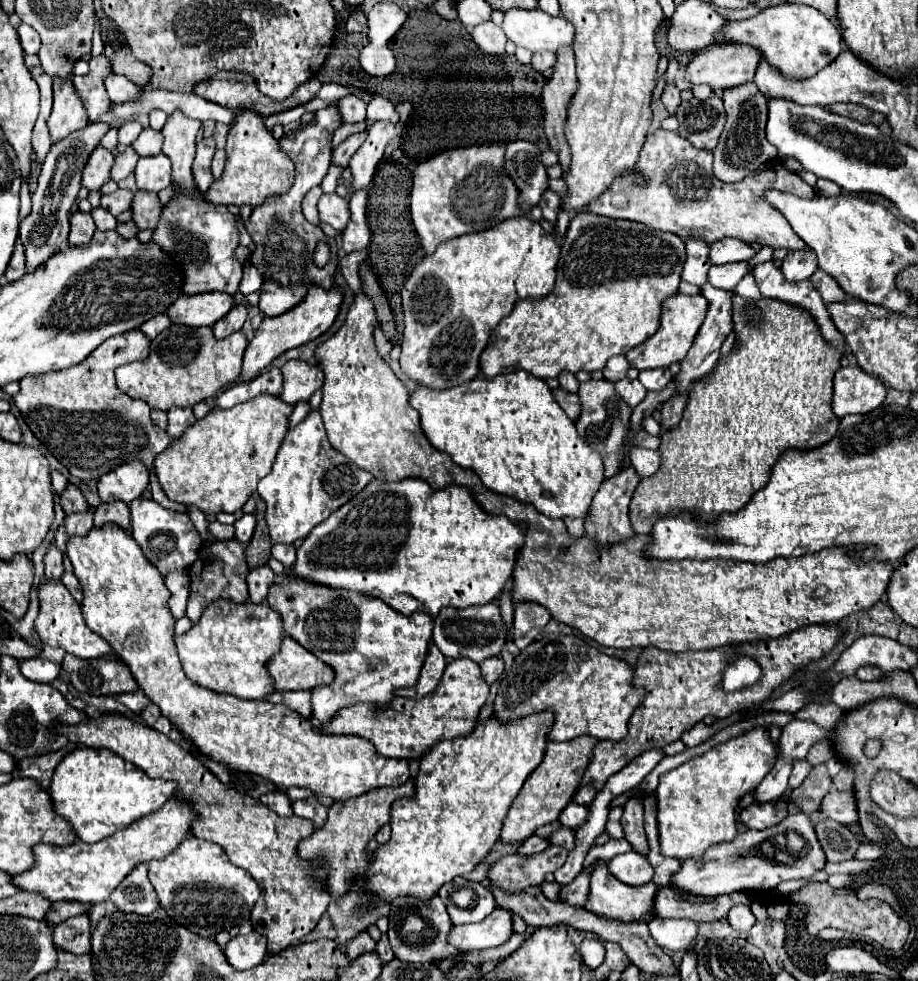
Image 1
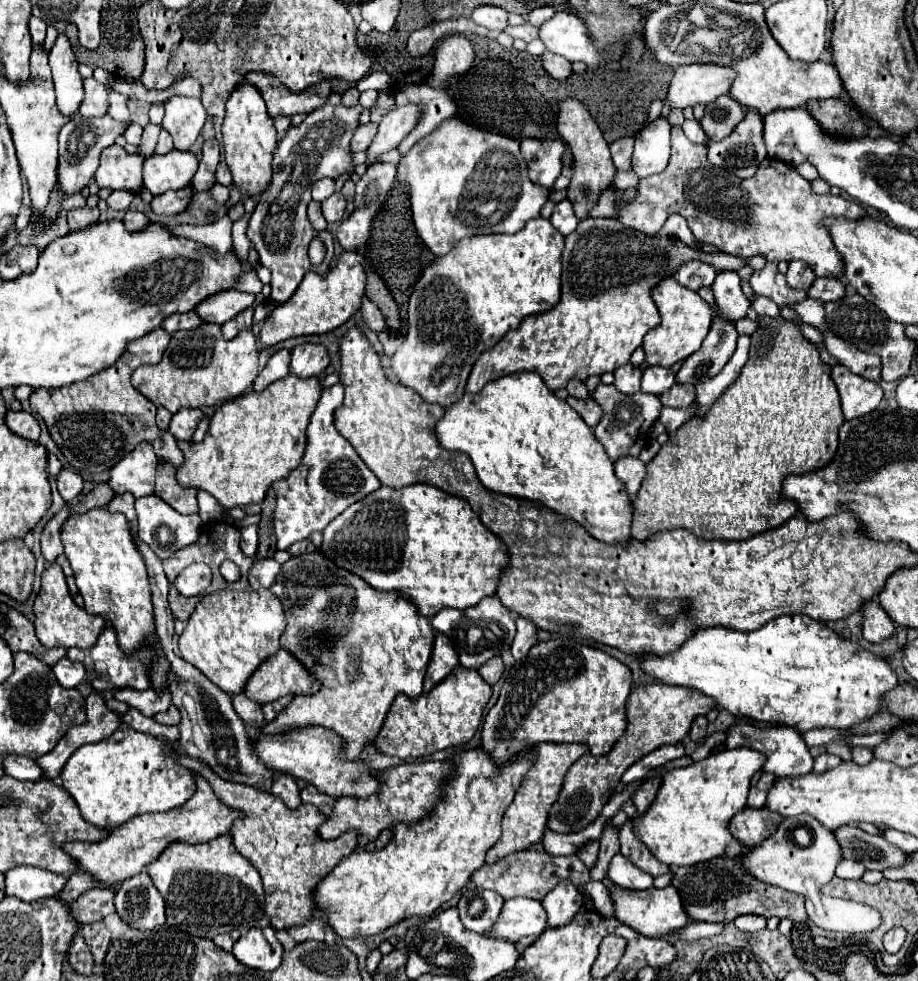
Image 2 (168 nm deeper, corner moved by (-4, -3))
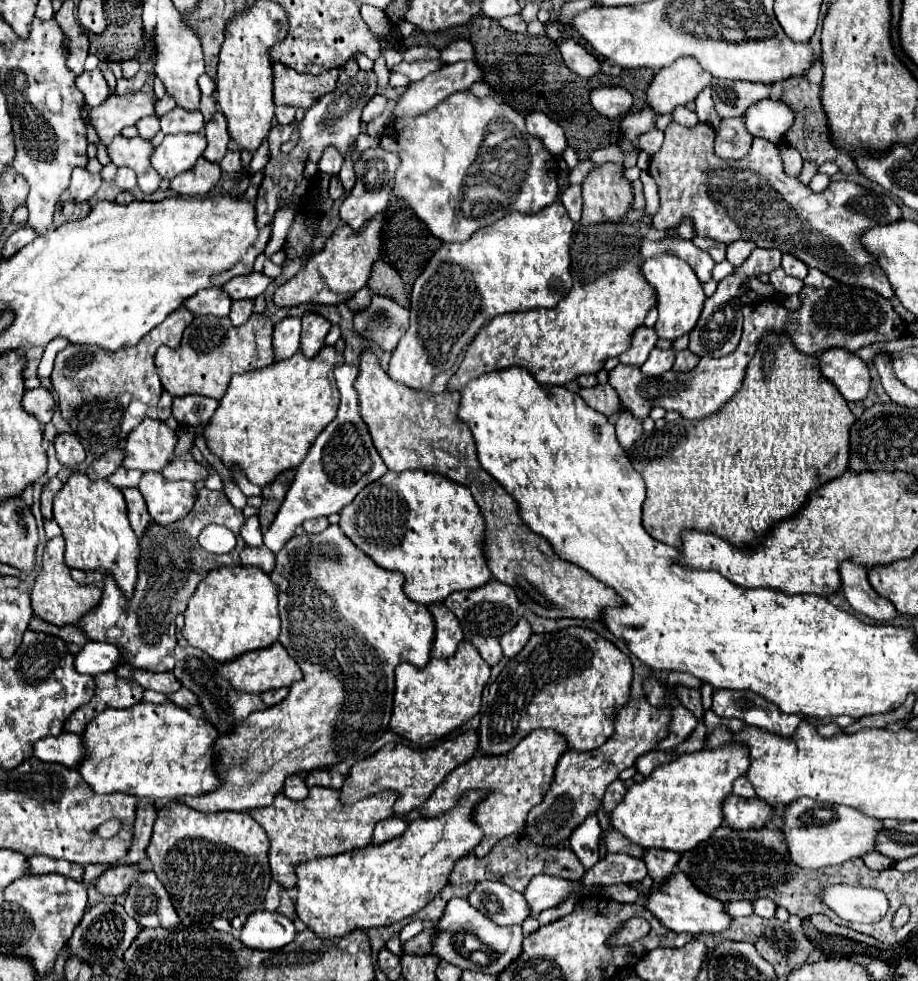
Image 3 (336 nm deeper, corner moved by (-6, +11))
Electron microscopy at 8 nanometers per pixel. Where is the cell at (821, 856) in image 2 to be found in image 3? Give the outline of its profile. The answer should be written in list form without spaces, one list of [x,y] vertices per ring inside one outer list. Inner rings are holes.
[[[801,797],[793,803],[787,805],[787,813],[783,813],[783,839],[789,851],[789,857],[793,859],[795,865],[801,869],[825,869],[831,865],[841,865],[843,861],[861,857],[867,851],[873,851],[873,841],[877,831],[881,829],[879,819],[871,819],[857,809],[849,809],[845,805],[829,805],[829,803],[817,803],[813,799]],[[827,809],[831,811],[829,821],[819,821],[819,823],[805,823],[801,817]]]

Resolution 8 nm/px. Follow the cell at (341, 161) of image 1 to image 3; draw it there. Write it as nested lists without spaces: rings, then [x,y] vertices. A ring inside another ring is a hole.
[[[375,95],[363,109],[363,123],[371,123],[375,117],[379,117],[387,107],[387,99],[383,95]]]

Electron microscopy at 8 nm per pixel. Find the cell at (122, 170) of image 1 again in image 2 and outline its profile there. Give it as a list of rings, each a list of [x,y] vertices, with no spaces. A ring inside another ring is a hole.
[[[147,123],[145,125],[145,131],[143,131],[143,139],[141,139],[141,157],[147,159],[153,155],[155,151],[155,145],[157,145],[157,137],[159,137],[159,131],[161,131],[161,125],[153,125],[153,123]]]

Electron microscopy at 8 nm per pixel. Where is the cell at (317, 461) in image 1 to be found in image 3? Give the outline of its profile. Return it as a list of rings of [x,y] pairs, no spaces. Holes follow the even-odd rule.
[[[341,365],[335,369],[337,389],[341,393],[339,411],[337,417],[319,433],[317,441],[313,441],[305,461],[297,467],[295,479],[285,495],[283,505],[277,511],[277,517],[269,531],[263,535],[263,543],[277,553],[283,549],[283,545],[293,537],[295,529],[303,525],[307,519],[317,517],[329,517],[333,513],[339,513],[347,503],[355,499],[355,495],[369,483],[377,481],[387,473],[387,467],[379,453],[375,451],[367,425],[363,423],[359,415],[359,401],[357,393],[353,389],[353,381],[357,379],[359,369],[355,365]]]

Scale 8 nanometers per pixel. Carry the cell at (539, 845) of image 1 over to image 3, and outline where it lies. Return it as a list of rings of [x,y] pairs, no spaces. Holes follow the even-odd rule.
[[[591,813],[591,817],[587,817],[587,821],[583,821],[569,837],[571,849],[577,853],[585,869],[593,867],[599,861],[599,839],[601,839],[601,827],[597,813]]]

